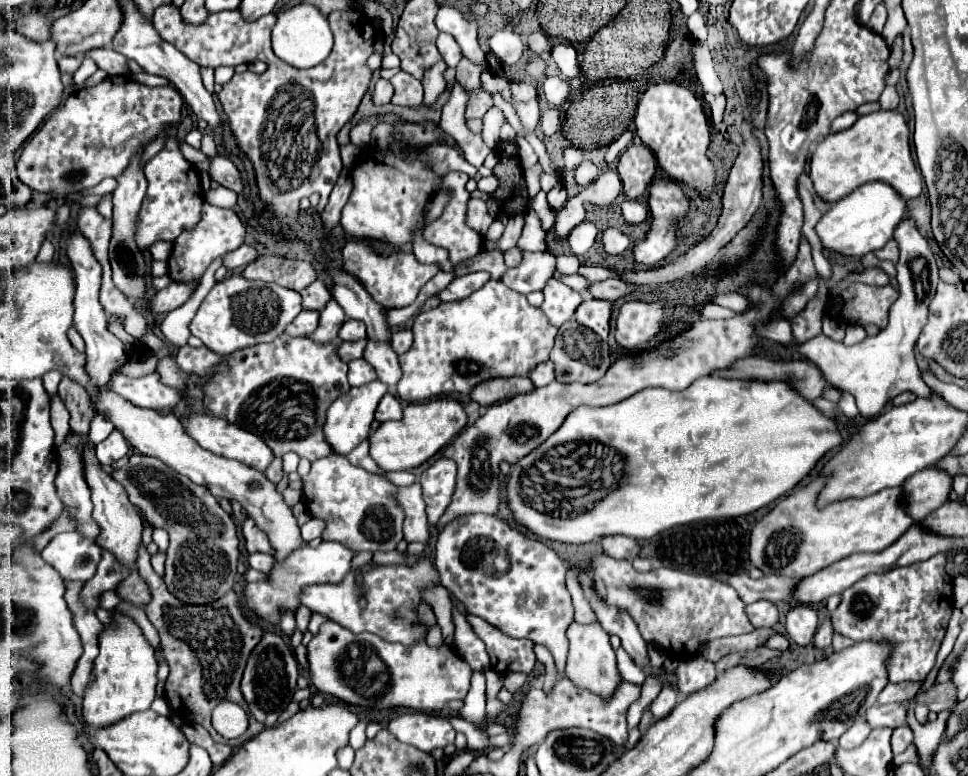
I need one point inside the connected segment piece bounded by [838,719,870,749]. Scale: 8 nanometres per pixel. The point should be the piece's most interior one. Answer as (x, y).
(855, 735)

